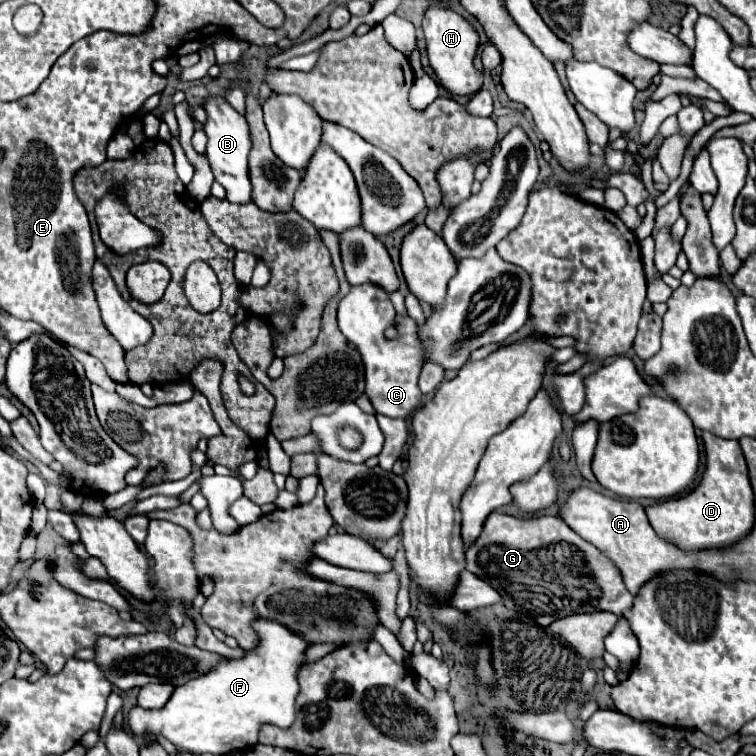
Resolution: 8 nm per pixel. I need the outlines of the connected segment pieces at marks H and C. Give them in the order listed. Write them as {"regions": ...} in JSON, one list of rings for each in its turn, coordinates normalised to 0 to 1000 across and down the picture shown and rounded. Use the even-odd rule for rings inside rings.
{"regions":[[[[570,4],[560,22],[560,41],[565,52],[565,75],[567,86],[575,94],[575,104],[583,115],[589,115],[599,128],[623,128],[639,112],[639,99],[626,89],[626,75],[634,65],[634,44],[623,30],[618,30],[602,15],[583,9],[581,4]]],[[[491,374],[464,380],[464,385],[448,398],[446,422],[448,422],[446,427],[451,440],[464,454],[472,456],[480,472],[483,499],[485,499],[483,520],[488,522],[496,544],[509,552],[528,552],[528,554],[544,552],[544,546],[557,533],[557,525],[560,525],[557,520],[562,522],[573,520],[586,504],[589,491],[575,480],[565,480],[560,485],[560,462],[554,451],[538,451],[538,456],[522,456],[525,451],[509,448],[507,438],[517,433],[522,422],[522,409],[520,409],[520,401],[515,398],[515,390]],[[552,501],[554,501],[554,509],[552,509]]]]}

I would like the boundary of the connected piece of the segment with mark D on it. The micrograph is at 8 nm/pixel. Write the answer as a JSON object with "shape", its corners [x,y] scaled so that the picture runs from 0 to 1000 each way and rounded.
{"shape":[[[930,570],[927,581],[933,589],[935,612],[925,642],[911,655],[853,671],[864,700],[874,710],[893,716],[893,721],[901,726],[943,726],[951,721],[970,721],[991,708],[999,689],[996,647],[978,583],[954,581],[938,570]]]}

